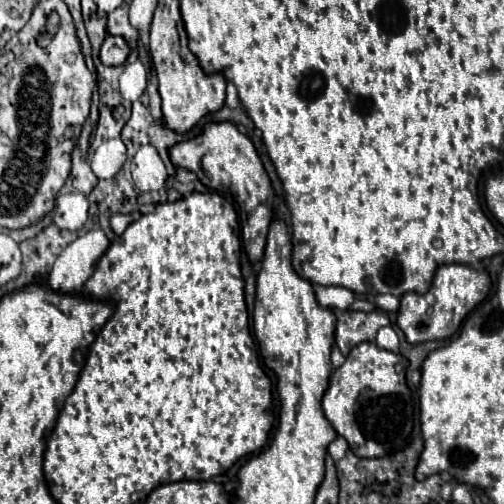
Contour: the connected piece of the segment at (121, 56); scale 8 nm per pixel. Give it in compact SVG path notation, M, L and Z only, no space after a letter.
M109 35L105 41L103 41L103 47L101 47L101 63L103 65L111 65L111 67L117 67L117 65L123 65L129 57L129 45L123 37L113 37Z

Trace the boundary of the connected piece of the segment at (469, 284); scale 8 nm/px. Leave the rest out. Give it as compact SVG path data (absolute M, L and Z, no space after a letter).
M459 263L441 265L435 273L433 285L425 295L415 295L415 293L403 295L397 325L405 333L409 343L447 339L459 329L461 321L487 298L489 289L491 289L491 279L487 271L475 271L469 265L459 265Z

